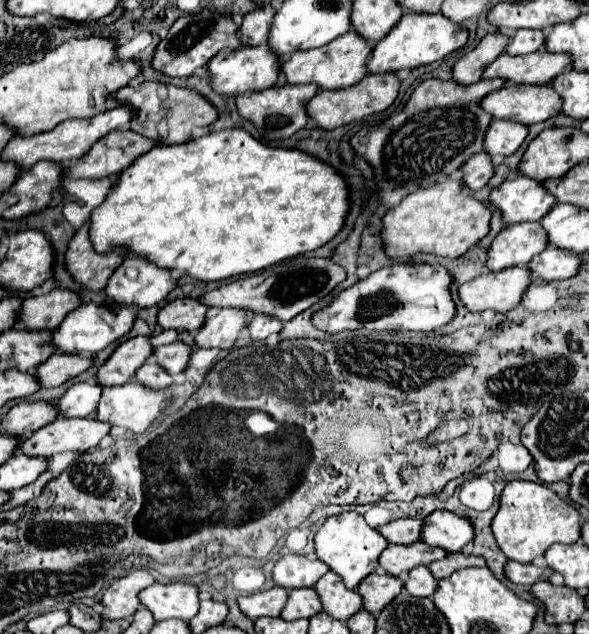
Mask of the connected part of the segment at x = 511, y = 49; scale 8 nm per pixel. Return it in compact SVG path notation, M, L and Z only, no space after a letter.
M517 29L515 35L511 37L509 45L507 45L507 53L509 53L509 55L533 53L533 51L541 49L541 43L543 43L543 41L545 41L545 33L543 33L543 31Z

